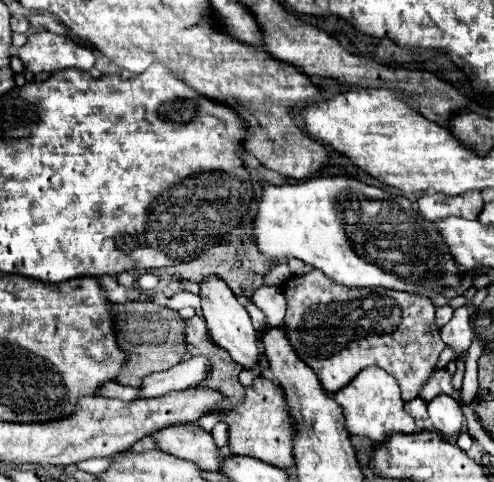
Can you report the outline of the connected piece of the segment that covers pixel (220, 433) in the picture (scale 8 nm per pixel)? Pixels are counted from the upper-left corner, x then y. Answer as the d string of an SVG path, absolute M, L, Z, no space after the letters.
M220 421L212 429L212 436L217 447L222 450L227 447L228 443L228 426L225 422Z

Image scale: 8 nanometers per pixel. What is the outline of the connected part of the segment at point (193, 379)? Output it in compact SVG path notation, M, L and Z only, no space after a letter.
M204 356L190 358L188 362L176 364L164 372L154 372L152 376L146 376L142 380L138 396L154 398L154 396L164 396L174 390L194 388L206 378L208 370L210 370L210 362Z

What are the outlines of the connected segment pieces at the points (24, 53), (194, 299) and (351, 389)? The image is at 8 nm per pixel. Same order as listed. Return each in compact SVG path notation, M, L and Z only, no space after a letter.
M46 30L30 34L28 42L18 50L18 56L30 74L50 74L62 68L90 70L96 62L92 50L80 46L70 36L60 36Z
M181 292L172 296L172 298L166 302L166 306L175 311L188 306L198 309L201 307L201 300L200 297L195 294L190 292Z
M374 366L364 368L354 380L350 380L350 384L346 384L346 388L334 394L334 400L342 408L344 426L348 434L366 436L372 442L384 442L390 434L396 434L396 432L402 432L402 434L416 432L414 418L404 412L404 400L400 398L396 380L382 368L374 368Z

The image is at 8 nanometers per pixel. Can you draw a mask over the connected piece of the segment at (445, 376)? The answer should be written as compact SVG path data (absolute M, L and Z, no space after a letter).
M436 370L424 384L424 388L420 388L420 398L426 402L430 400L434 394L452 394L456 400L460 400L460 392L456 392L452 388L452 382L450 382L452 374L448 370Z

